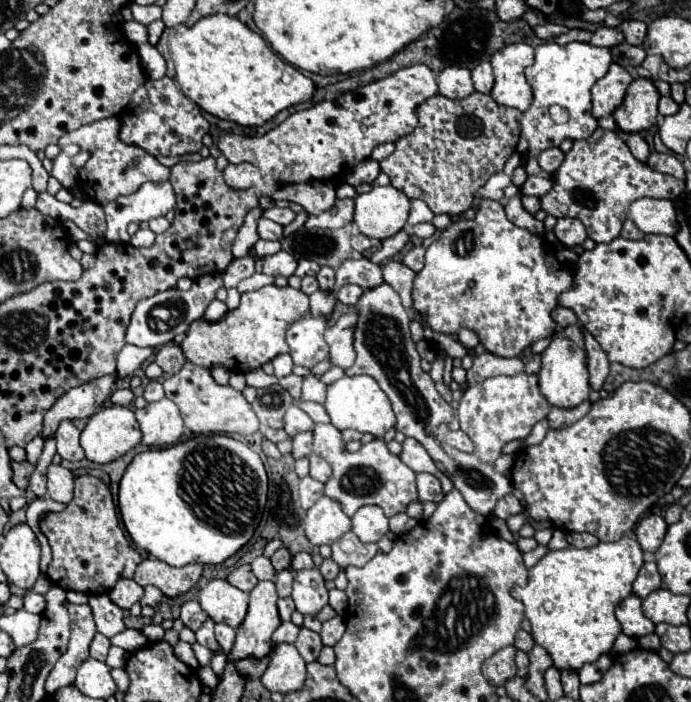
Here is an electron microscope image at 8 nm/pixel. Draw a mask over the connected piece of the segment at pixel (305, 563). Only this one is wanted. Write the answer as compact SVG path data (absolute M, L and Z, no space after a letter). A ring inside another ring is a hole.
M301 551L301 553L297 553L297 555L293 557L293 563L291 563L291 569L293 569L293 571L309 569L309 567L313 567L313 561L311 561L311 555L309 555L309 553Z

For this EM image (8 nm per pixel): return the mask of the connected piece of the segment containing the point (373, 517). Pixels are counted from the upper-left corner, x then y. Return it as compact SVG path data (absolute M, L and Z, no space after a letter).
M367 505L361 507L353 515L353 533L363 541L363 543L375 543L379 541L387 531L389 531L389 519L377 505Z

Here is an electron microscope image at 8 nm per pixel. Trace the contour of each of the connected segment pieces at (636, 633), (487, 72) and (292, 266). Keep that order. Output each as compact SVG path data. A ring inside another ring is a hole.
M629 595L617 605L615 617L621 623L623 633L629 637L637 639L637 637L643 637L655 631L655 623L643 615L641 599L637 595Z
M489 61L479 63L479 65L471 71L471 77L473 77L475 91L479 91L479 93L489 93L489 91L493 89L493 67L491 67Z
M279 251L263 261L263 273L271 275L271 277L277 277L277 275L291 277L295 273L295 269L297 269L297 261L293 259L293 255L289 255L285 251Z

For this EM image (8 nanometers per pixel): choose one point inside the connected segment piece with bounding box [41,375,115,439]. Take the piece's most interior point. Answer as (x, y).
(82, 402)

